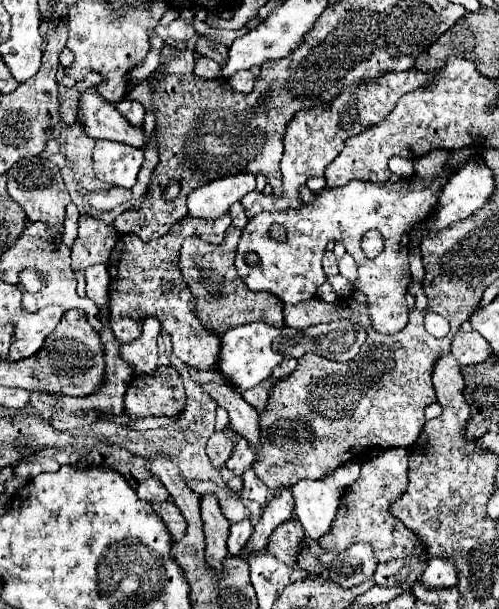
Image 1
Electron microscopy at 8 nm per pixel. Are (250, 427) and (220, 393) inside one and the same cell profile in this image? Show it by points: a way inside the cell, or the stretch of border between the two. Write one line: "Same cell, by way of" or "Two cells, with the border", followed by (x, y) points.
Same cell, by way of (245, 413)

